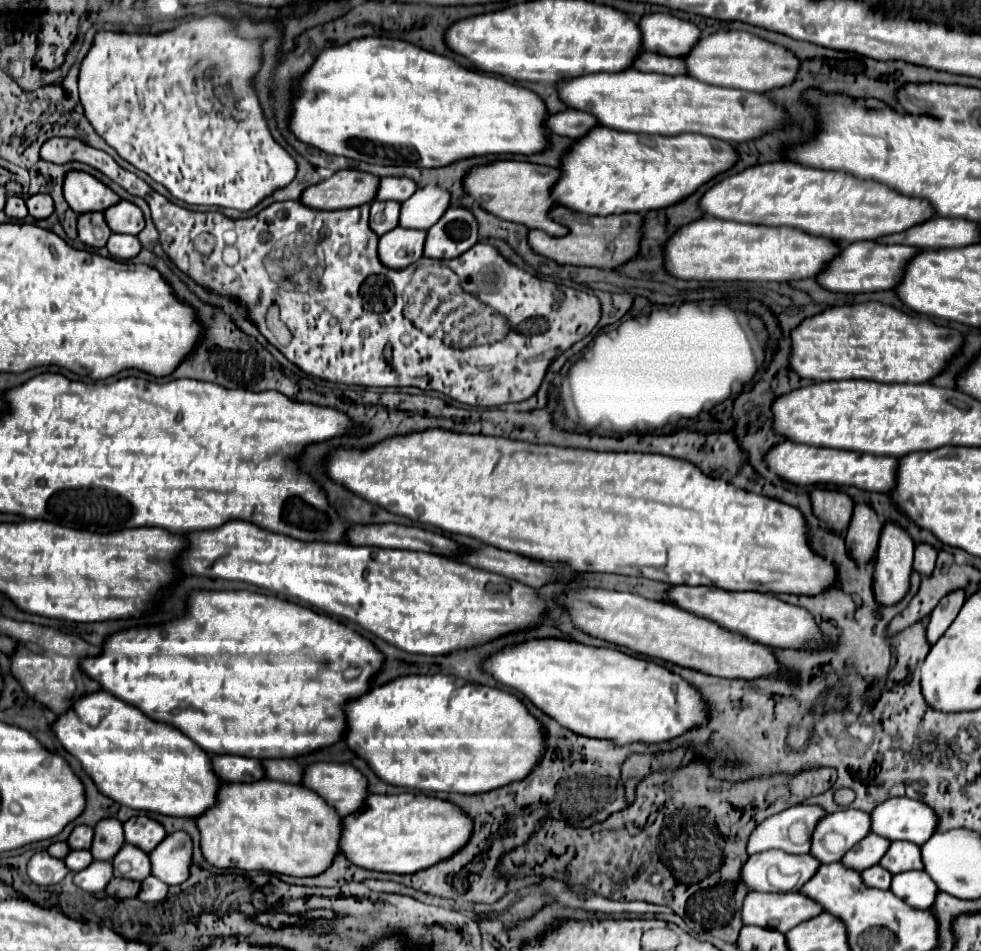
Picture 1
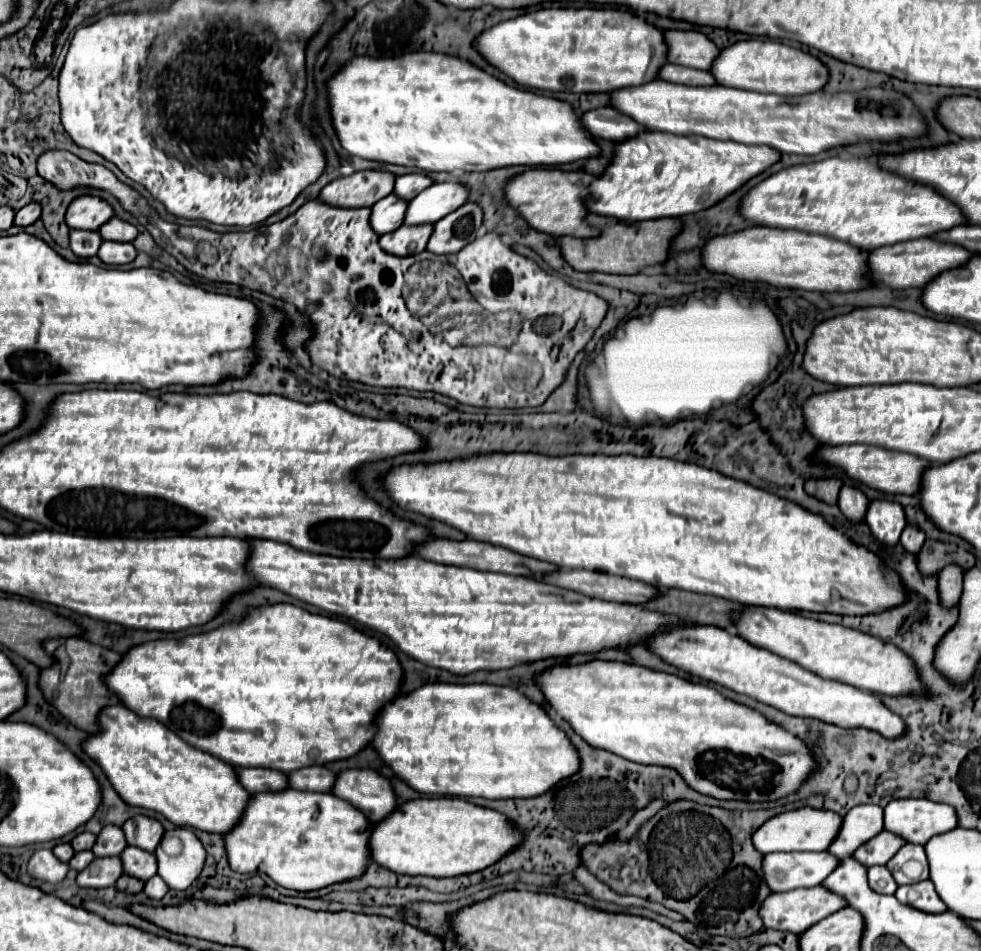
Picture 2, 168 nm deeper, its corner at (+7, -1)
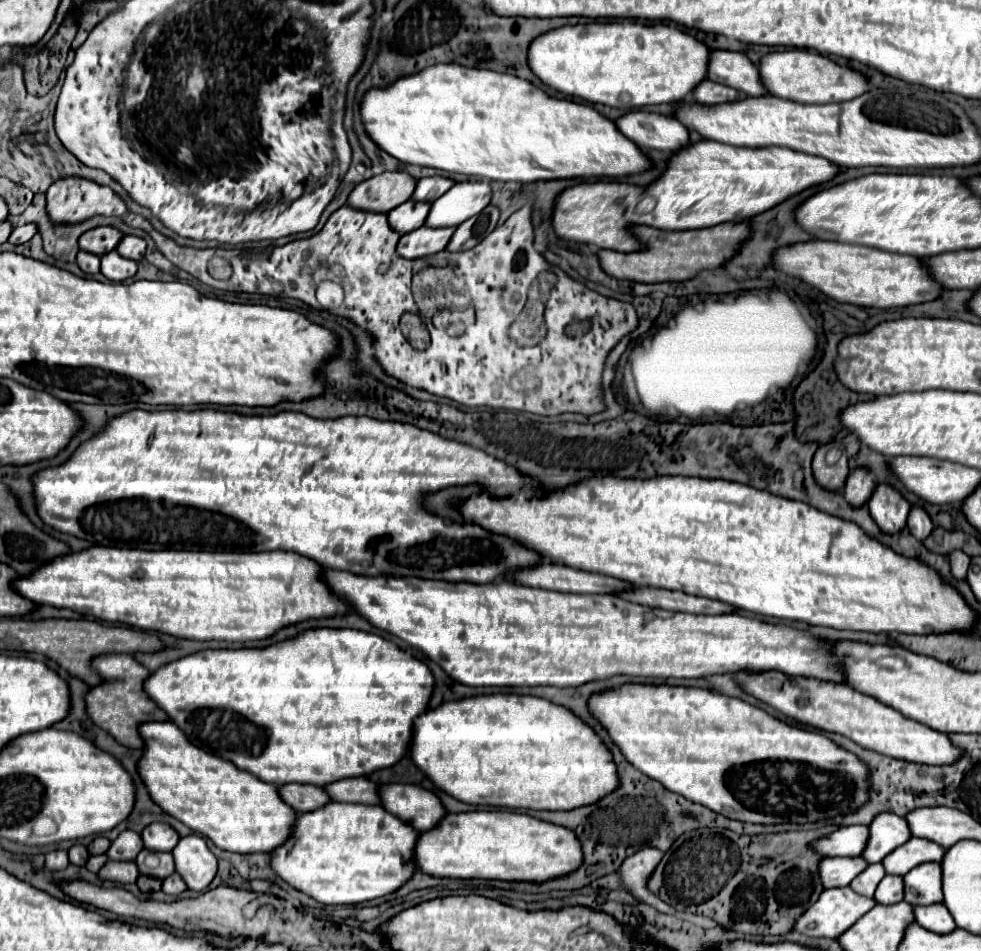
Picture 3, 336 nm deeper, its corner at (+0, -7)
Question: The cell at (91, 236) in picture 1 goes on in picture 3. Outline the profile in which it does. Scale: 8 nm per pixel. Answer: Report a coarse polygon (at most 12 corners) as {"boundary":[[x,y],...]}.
{"boundary":[[80,251],[76,263],[84,273],[100,271],[100,257]]}

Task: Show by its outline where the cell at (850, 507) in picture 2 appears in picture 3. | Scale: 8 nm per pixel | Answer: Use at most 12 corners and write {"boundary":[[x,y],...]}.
{"boundary":[[866,469],[848,475],[844,497],[862,507],[874,493],[874,477]]}

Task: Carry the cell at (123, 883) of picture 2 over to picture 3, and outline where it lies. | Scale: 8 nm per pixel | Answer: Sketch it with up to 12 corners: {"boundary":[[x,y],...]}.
{"boundary":[[140,875],[136,885],[142,893],[160,891],[162,881]]}

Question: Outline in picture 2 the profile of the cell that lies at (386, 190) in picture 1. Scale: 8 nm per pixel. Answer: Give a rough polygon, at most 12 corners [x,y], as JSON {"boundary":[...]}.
{"boundary":[[425,173],[401,175],[395,195],[411,201],[433,181]]}

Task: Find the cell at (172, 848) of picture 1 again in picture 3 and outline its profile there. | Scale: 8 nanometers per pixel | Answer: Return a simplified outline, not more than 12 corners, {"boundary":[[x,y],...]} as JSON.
{"boundary":[[198,835],[172,849],[176,873],[188,889],[202,891],[218,859]]}

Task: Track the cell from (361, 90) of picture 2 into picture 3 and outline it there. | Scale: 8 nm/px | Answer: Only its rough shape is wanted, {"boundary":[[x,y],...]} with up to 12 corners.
{"boundary":[[438,63],[360,103],[402,163],[494,181],[626,177],[594,107]]}

